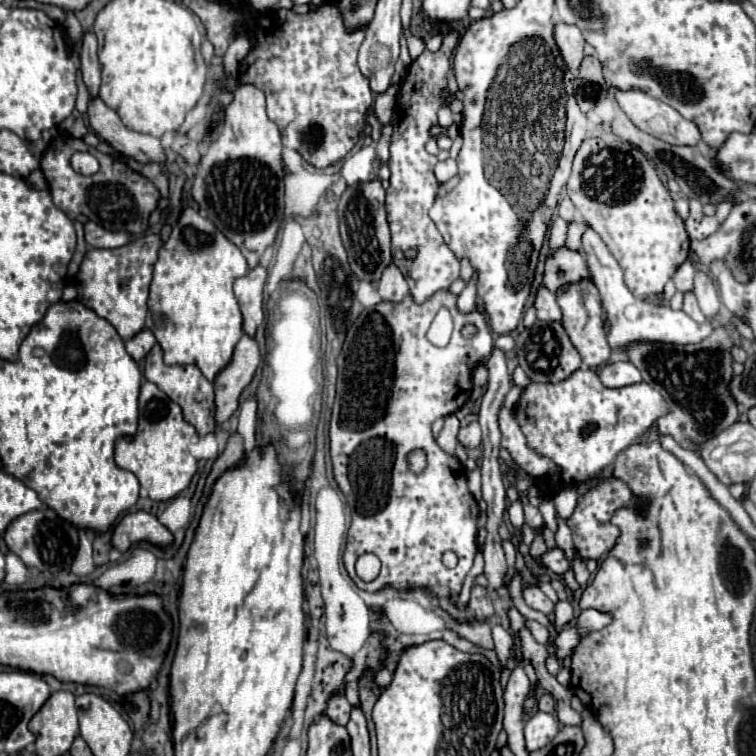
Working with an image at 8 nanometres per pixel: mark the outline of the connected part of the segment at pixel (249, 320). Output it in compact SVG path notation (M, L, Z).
M262 265L250 269L244 277L234 281L234 295L244 315L244 333L248 335L254 335L264 319L264 311L262 311L264 281L266 281L266 267Z

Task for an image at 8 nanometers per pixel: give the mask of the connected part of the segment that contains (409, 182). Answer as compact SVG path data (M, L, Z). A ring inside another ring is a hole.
M454 28L445 35L440 51L424 51L416 61L412 61L404 85L398 97L398 117L394 121L394 133L390 141L390 187L386 189L386 215L392 233L392 263L408 279L410 295L416 303L424 303L428 297L440 289L448 289L452 281L458 279L460 263L454 253L444 243L434 221L428 217L428 209L436 199L438 181L434 177L436 157L428 155L424 145L430 139L430 125L438 121L440 91L446 87L446 75L452 71L450 57L461 34Z

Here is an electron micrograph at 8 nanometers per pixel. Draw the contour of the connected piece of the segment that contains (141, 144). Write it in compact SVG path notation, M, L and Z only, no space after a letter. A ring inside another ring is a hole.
M92 99L88 103L88 117L94 133L110 143L120 155L138 161L140 165L148 163L164 163L166 153L160 145L160 139L152 135L144 135L138 131L128 129L116 111L106 107L100 99Z

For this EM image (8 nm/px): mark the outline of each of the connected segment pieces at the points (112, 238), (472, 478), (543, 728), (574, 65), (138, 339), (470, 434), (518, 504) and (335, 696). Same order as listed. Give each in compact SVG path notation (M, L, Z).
M86 221L84 223L84 233L86 233L86 243L90 247L122 247L130 241L130 235L126 233L114 233L114 231L106 231L100 225L96 225L94 221Z
M470 471L468 473L468 487L472 491L472 495L476 497L476 501L482 501L482 489L480 489L480 471Z
M536 711L524 727L524 737L526 737L526 749L528 751L536 751L542 749L544 745L548 745L556 733L558 733L560 725L558 719L552 713L544 713L544 711Z
M556 23L554 37L556 37L556 43L560 47L560 53L562 53L564 61L566 61L566 65L572 71L578 69L582 59L584 59L584 45L586 45L586 39L584 39L582 31L576 25Z
M140 331L136 337L132 337L130 341L126 341L126 351L128 351L128 355L136 361L136 363L140 363L148 353L150 353L150 349L156 345L156 339L154 339L154 335L150 333L150 331Z
M474 421L474 423L466 425L466 427L462 427L462 429L460 429L460 433L458 433L458 441L460 441L460 445L462 445L462 447L466 447L466 449L480 447L480 443L482 443L480 423L478 423L478 421Z
M516 499L516 501L508 507L508 521L512 523L512 527L522 527L522 525L524 525L524 509L522 509L522 499Z
M332 693L330 697L328 697L328 707L326 707L326 715L330 717L330 719L334 719L336 723L342 723L342 725L346 725L346 719L350 717L350 703L348 703L348 699L342 695L342 693Z

